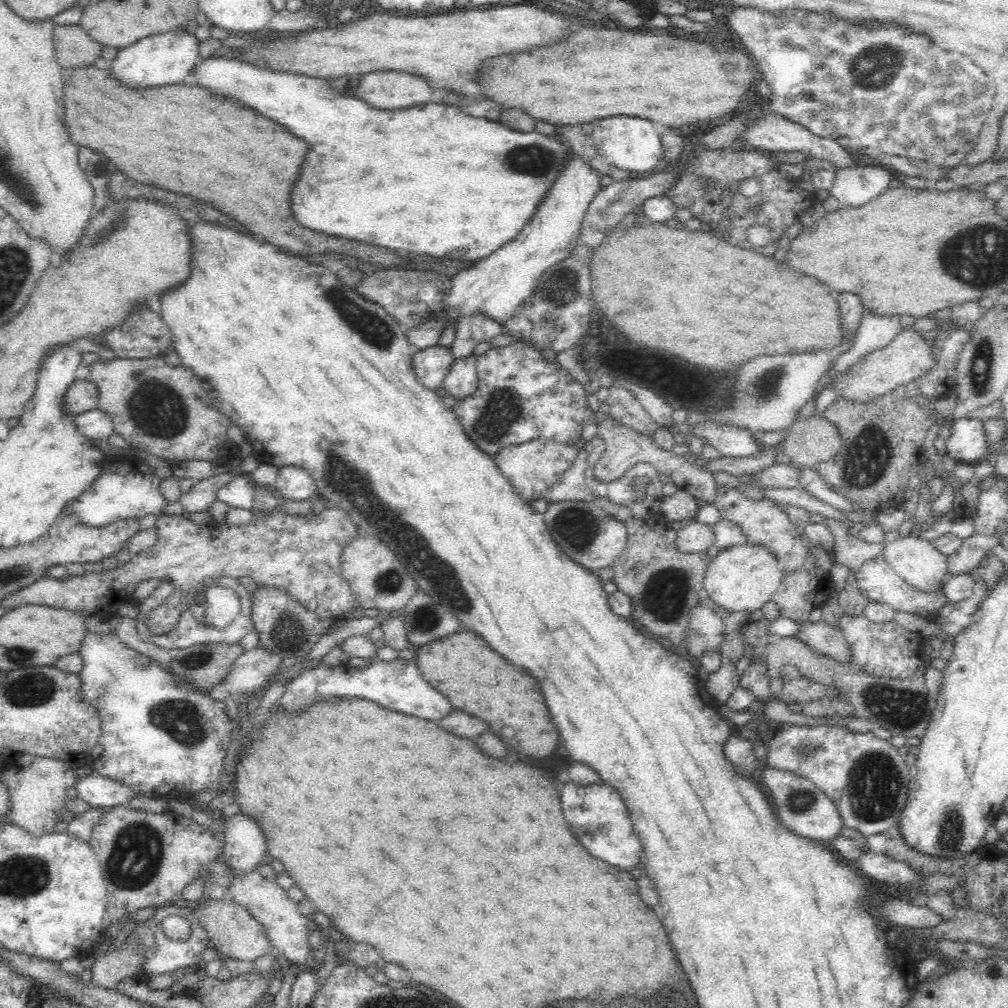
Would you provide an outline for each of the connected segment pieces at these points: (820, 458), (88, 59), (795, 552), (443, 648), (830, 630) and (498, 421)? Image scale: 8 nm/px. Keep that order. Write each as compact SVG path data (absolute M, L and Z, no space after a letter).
M824 414L798 418L782 442L782 452L794 468L818 468L820 462L832 460L840 448L840 432Z
M56 26L54 48L56 48L56 62L62 68L72 68L102 62L104 44L92 40L82 26Z
M718 486L716 492L716 502L714 506L720 510L720 516L726 520L732 520L736 524L742 526L748 542L766 546L776 558L778 564L786 570L786 572L798 572L800 568L804 568L806 558L810 556L808 548L804 546L804 542L800 542L802 536L802 528L794 526L792 518L788 516L788 512L784 512L780 506L776 506L774 500L748 500L744 496L744 492L736 490L736 488L726 488L726 486Z
M460 630L458 634L422 646L414 662L420 668L422 680L444 694L454 710L482 718L490 724L490 732L506 746L532 758L546 758L558 748L558 730L552 724L542 692L538 692L540 684L506 662L474 632Z
M824 620L822 622L804 622L800 626L800 632L796 634L802 642L806 642L814 652L820 656L826 656L828 660L844 662L846 666L852 666L852 652L848 642L844 640L844 634L836 626L828 626Z
M512 342L508 346L492 346L488 352L476 354L474 364L478 374L478 388L474 390L474 394L454 404L454 416L458 418L460 426L466 430L466 436L486 454L494 456L502 448L520 442L518 440L520 428L516 428L522 426L520 422L528 426L528 440L552 440L564 446L576 446L578 442L582 442L582 432L586 424L592 422L594 416L588 406L588 388L576 382L566 370L562 370L556 360L546 360L526 342Z

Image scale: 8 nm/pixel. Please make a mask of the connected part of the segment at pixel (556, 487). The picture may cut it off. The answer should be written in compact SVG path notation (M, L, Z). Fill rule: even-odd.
M578 448L578 456L574 464L562 474L562 478L554 484L550 484L544 492L544 500L548 504L558 502L558 500L592 500L598 502L598 498L590 492L588 482L586 482L586 470L588 470L588 454L586 450Z

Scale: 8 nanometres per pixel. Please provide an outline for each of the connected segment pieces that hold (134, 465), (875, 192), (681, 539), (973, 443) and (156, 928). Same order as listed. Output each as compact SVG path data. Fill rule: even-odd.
M130 460L130 464L104 464L102 476L90 486L90 490L82 492L78 500L68 506L76 512L76 516L90 528L102 528L116 520L124 518L144 518L144 516L160 516L166 504L164 496L158 492L158 478L146 464L138 464L138 460Z
M858 162L838 168L834 188L828 192L842 206L862 206L894 186L894 170L880 164Z
M692 522L678 530L678 552L682 554L700 554L716 546L716 530L710 524Z
M960 418L952 420L952 436L946 440L948 456L964 466L978 466L982 458L996 456L996 448L990 446L986 426L982 420Z
M164 906L164 908L156 908L154 910L154 916L148 918L144 924L138 924L134 928L130 928L128 936L132 938L138 938L138 942L142 942L142 946L146 946L146 974L142 976L142 980L146 982L146 978L150 974L156 974L156 976L164 976L164 974L172 974L174 970L178 968L188 968L188 966L198 966L202 962L202 954L206 948L212 948L212 942L210 942L210 936L208 932L200 926L198 918L194 916L194 912L190 908L178 908L178 906ZM166 916L180 916L184 918L188 924L190 924L190 934L182 940L174 940L174 938L168 938L164 928L162 928L162 920Z

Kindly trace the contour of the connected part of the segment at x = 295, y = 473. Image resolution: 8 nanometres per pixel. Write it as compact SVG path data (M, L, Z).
M298 466L280 468L274 490L278 492L280 498L296 500L296 502L314 498L320 492L318 484L312 480L312 476L308 472L304 472L302 468L298 468Z

